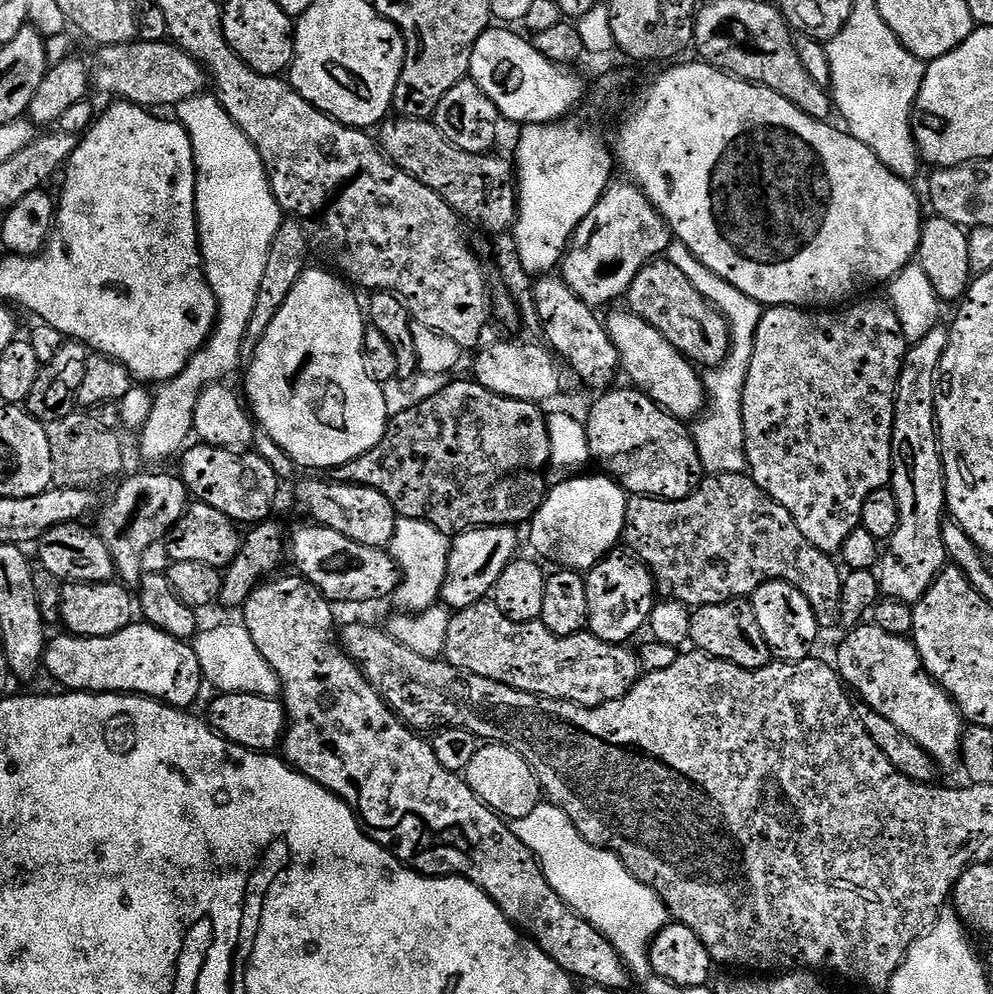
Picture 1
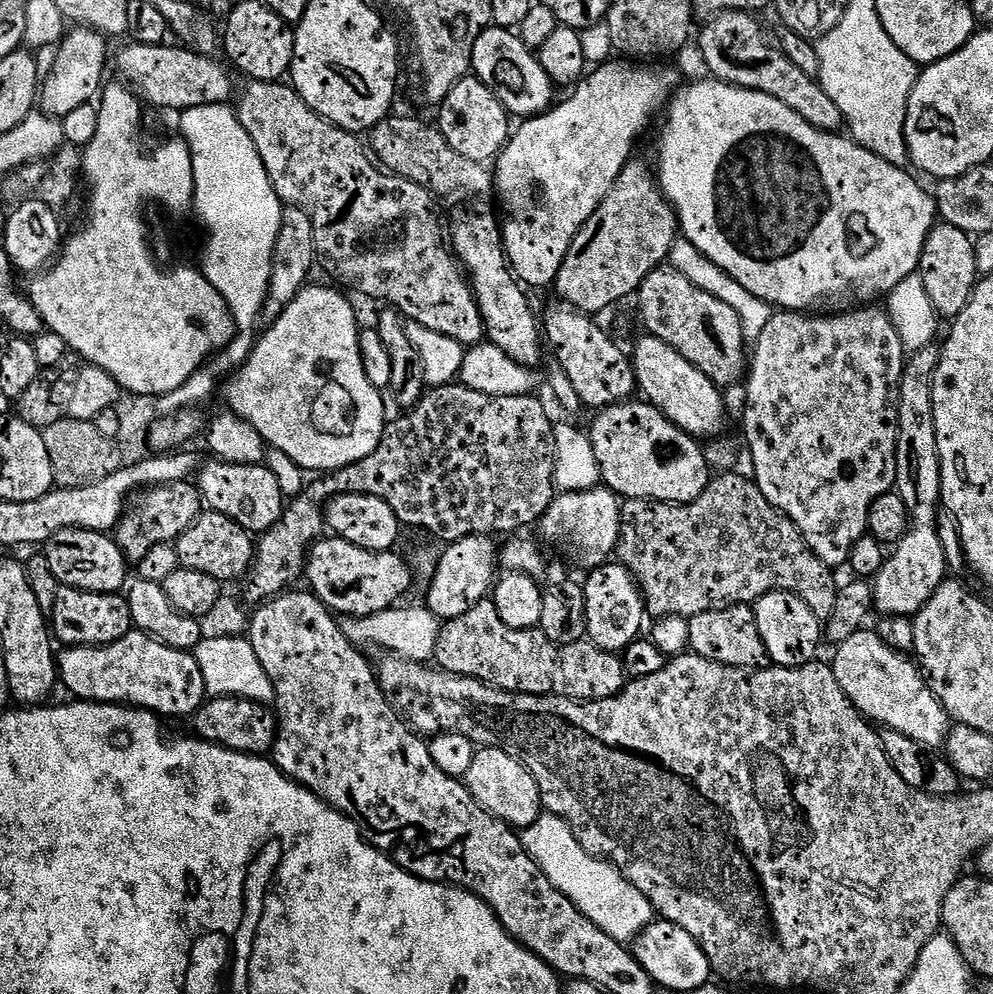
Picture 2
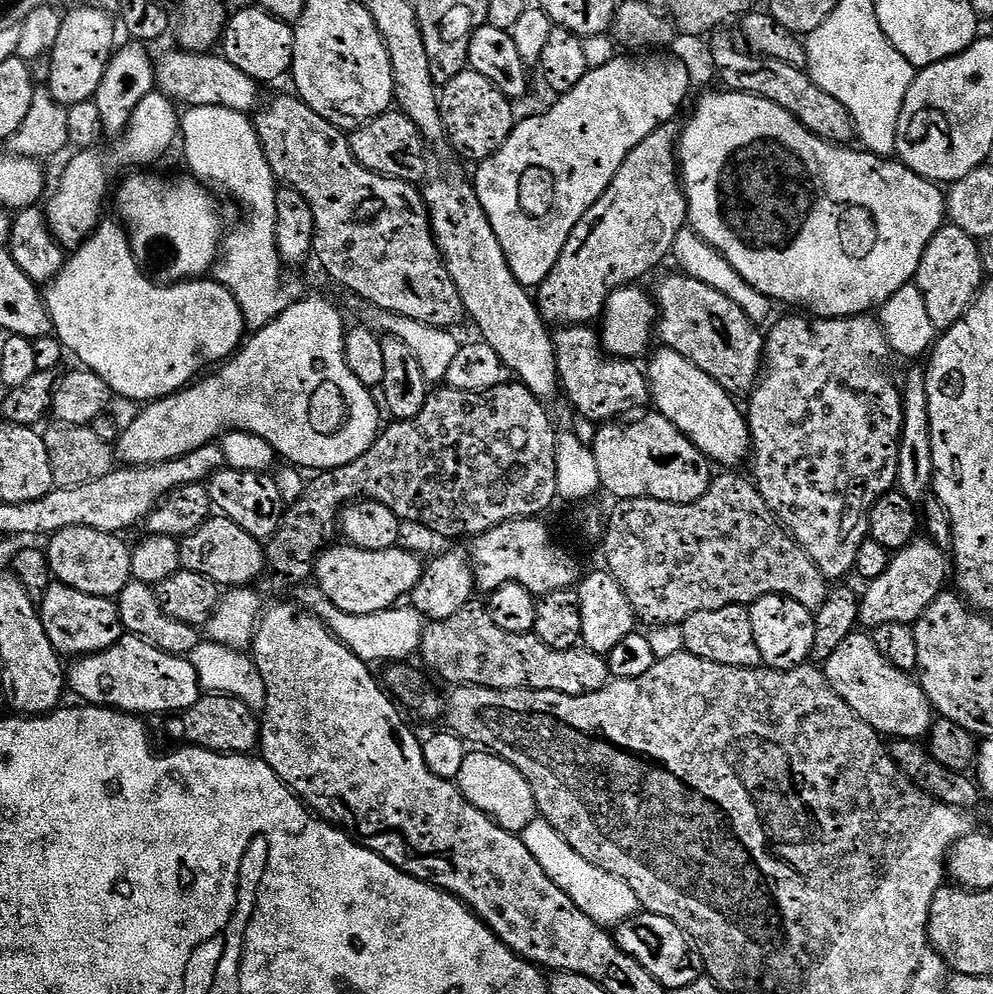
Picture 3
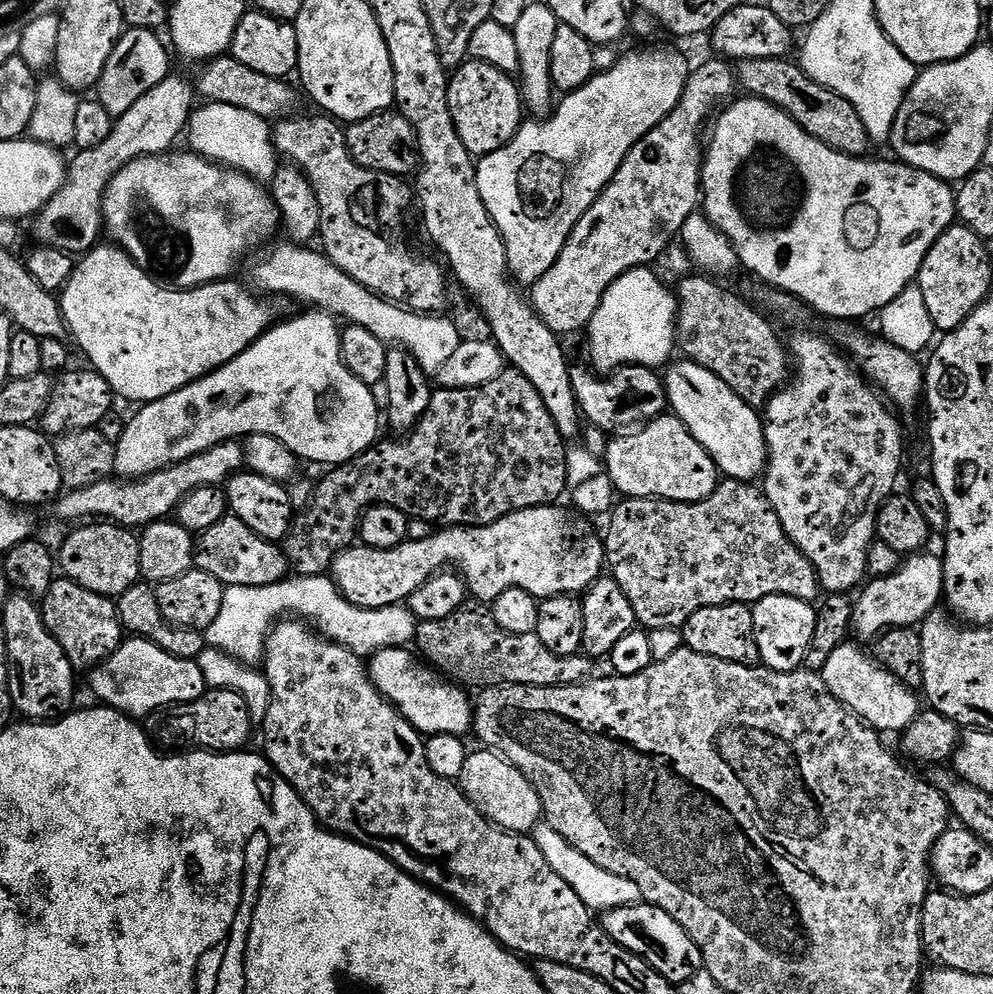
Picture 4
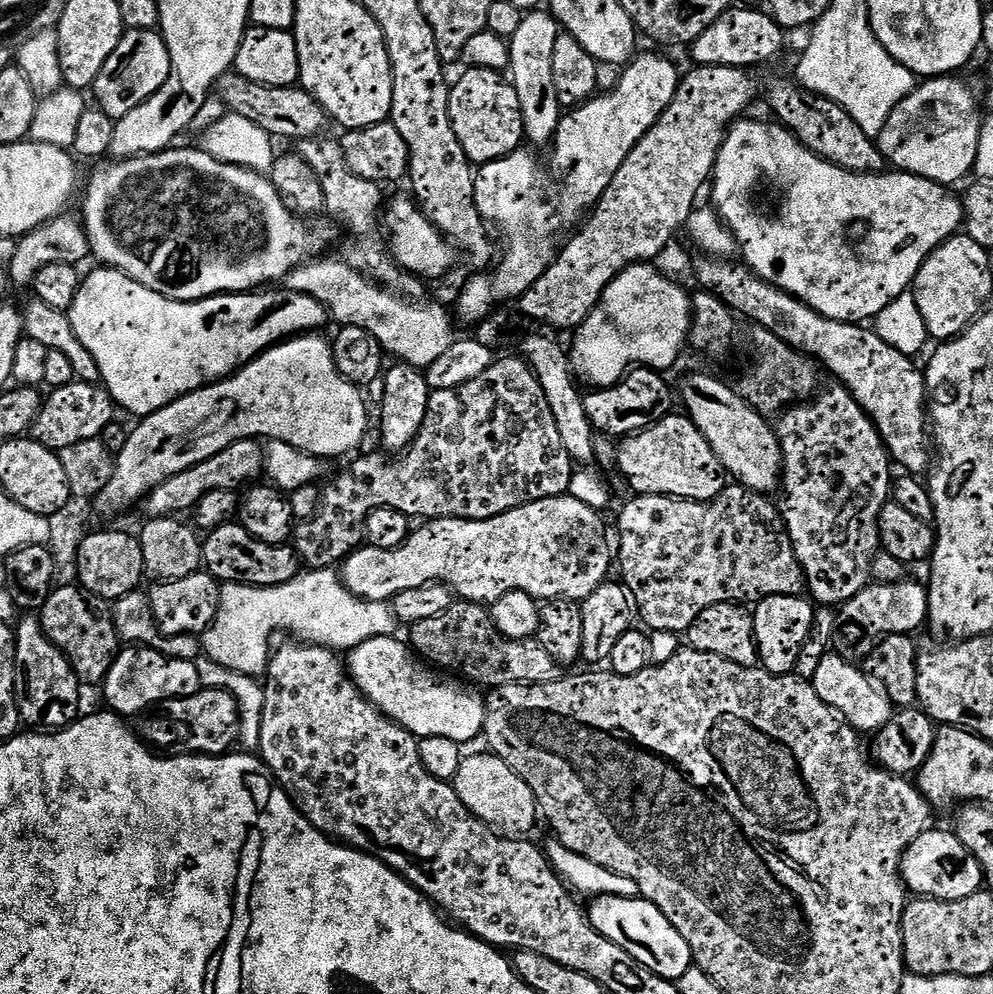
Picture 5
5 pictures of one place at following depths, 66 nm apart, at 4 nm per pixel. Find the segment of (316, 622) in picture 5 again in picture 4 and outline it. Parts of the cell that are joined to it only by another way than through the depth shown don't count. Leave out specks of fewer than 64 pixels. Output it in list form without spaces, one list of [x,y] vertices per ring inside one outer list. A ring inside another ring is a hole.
[[[296,574],[293,577],[293,580],[284,578],[279,584],[270,586],[225,587],[218,616],[206,629],[207,647],[224,652],[245,665],[259,665],[265,639],[281,618],[299,618],[307,622],[324,639],[348,649],[357,658],[368,658],[384,648],[398,648],[413,643],[418,621],[407,607],[359,608],[348,603],[336,591],[336,585],[327,575]]]

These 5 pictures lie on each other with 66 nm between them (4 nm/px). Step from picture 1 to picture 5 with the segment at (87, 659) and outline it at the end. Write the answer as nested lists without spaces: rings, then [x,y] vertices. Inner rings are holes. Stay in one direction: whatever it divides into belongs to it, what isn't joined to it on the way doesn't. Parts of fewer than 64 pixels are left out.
[[[128,646],[124,649],[113,659],[102,680],[104,696],[108,699],[107,707],[121,717],[136,718],[154,704],[161,704],[164,700],[180,700],[201,691],[195,663],[166,657],[152,646]]]

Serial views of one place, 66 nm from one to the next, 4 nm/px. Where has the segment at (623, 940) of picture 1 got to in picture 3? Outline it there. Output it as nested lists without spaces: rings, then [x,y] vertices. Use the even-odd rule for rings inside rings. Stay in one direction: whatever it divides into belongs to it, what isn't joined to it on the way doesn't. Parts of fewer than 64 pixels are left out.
[[[542,818],[530,822],[530,826],[526,826],[522,833],[522,839],[526,850],[534,854],[538,866],[546,870],[554,886],[563,890],[574,902],[574,906],[578,906],[578,910],[582,910],[582,914],[589,916],[594,923],[601,926],[618,926],[641,911],[640,900],[634,890],[630,890],[630,886],[622,882],[622,878],[586,862],[586,858],[582,858],[582,854],[578,854],[578,850],[574,850],[570,842],[566,842],[566,838],[562,838],[562,834],[558,834],[558,830],[550,826],[550,822]]]

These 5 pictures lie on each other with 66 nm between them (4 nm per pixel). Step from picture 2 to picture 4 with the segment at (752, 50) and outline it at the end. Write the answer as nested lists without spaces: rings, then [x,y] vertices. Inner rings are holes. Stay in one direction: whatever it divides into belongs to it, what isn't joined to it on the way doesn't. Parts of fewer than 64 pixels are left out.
[[[787,59],[742,60],[739,61],[737,68],[740,69],[735,69],[734,76],[738,81],[739,87],[748,91],[745,93],[749,97],[770,102],[775,108],[786,113],[806,134],[810,134],[818,142],[826,145],[826,147],[834,149],[835,152],[841,152],[844,156],[867,157],[869,155],[868,147],[870,147],[868,131],[854,109],[838,94],[834,94],[829,88],[823,88],[819,82],[811,80],[810,77],[804,75],[795,63],[788,63]]]

